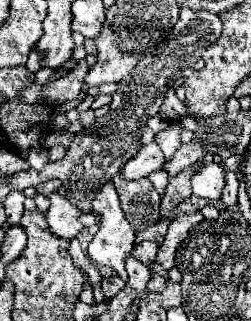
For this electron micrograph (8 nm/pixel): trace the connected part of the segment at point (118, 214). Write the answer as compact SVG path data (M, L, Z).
M106 182L100 188L100 192L96 194L96 198L92 200L92 208L100 216L100 228L98 228L96 236L92 238L92 242L88 244L88 256L90 256L90 260L94 264L104 264L104 266L114 268L120 274L120 278L127 282L128 276L126 270L124 270L124 258L130 254L130 250L134 246L134 228L124 218L124 212L120 208L120 200L118 200L116 188L114 188L112 182Z

